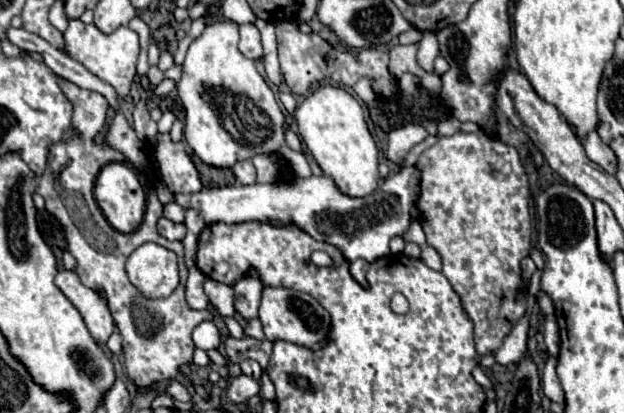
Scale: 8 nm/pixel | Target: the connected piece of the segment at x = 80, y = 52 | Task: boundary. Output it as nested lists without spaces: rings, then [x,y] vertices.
[[[69,20],[69,28],[65,32],[65,50],[73,60],[81,62],[99,80],[111,84],[117,90],[119,100],[129,96],[139,56],[139,40],[133,30],[121,26],[113,34],[101,34],[93,24],[83,24],[81,20]]]

